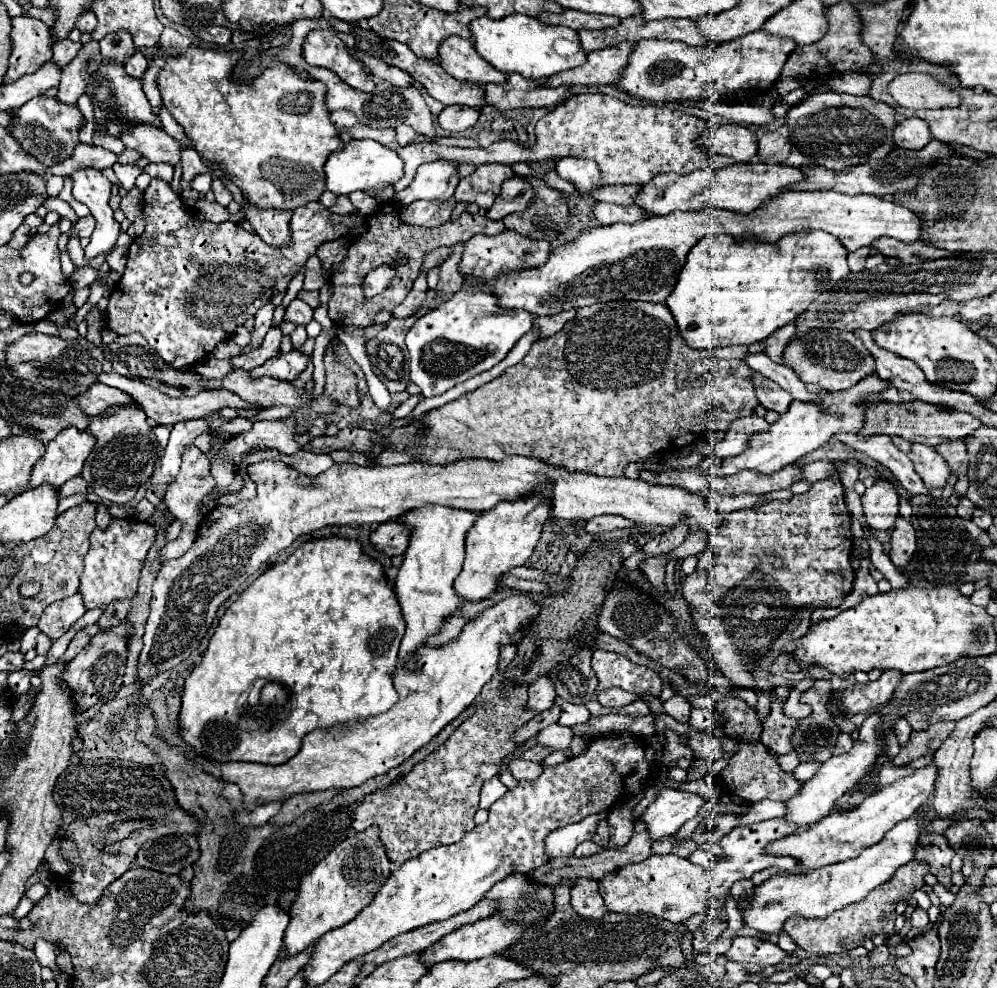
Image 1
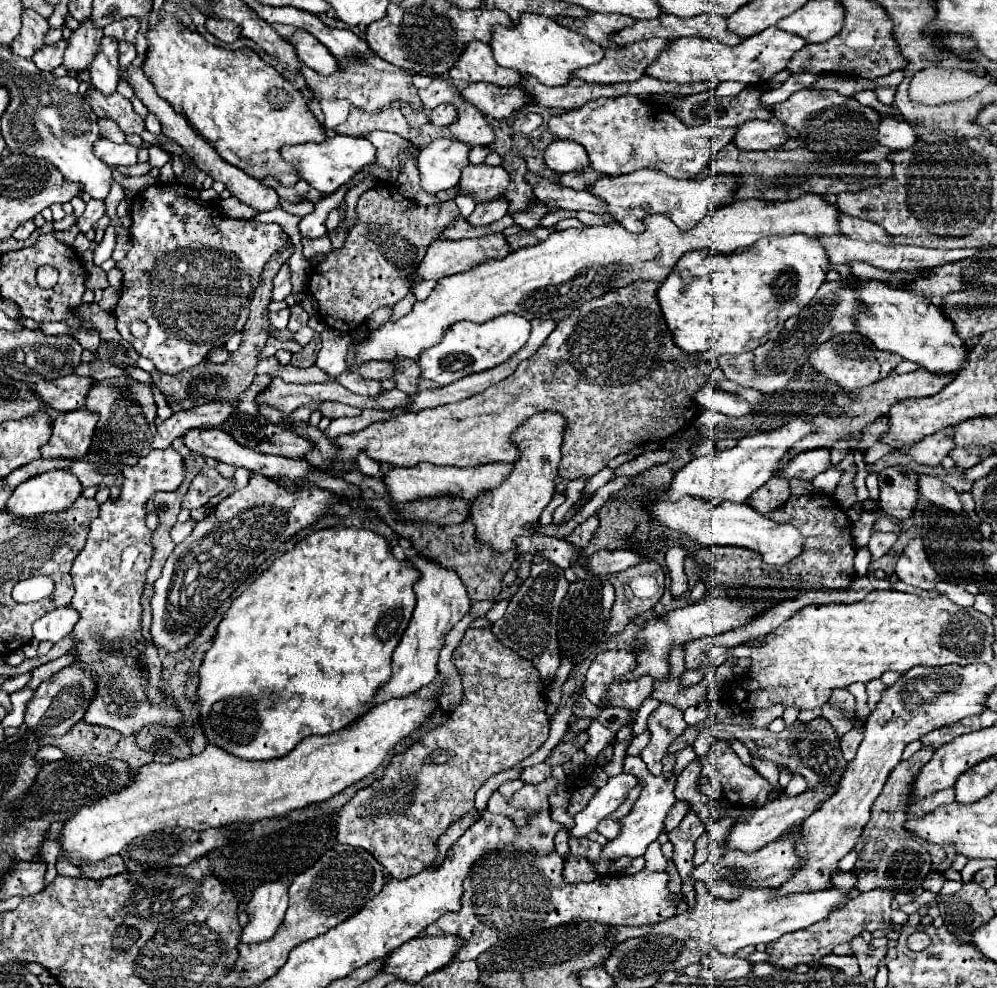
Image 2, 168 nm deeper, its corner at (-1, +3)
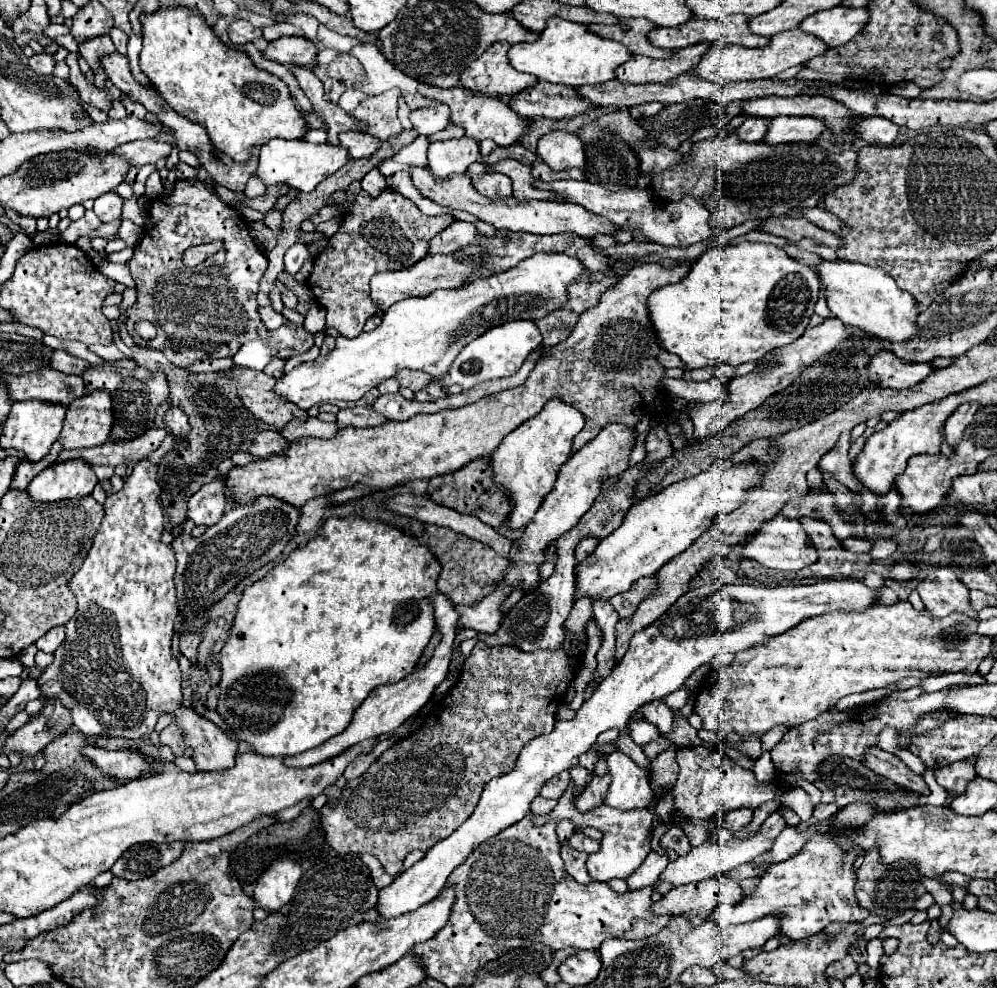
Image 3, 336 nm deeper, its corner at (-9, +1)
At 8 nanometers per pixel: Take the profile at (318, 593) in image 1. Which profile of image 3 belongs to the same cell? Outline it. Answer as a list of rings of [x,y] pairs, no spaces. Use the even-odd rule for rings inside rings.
[[[329,518],[319,536],[307,542],[303,548],[293,550],[285,562],[277,564],[265,578],[257,580],[253,586],[249,586],[243,592],[243,598],[237,606],[237,614],[231,626],[231,636],[225,642],[221,650],[221,680],[219,680],[219,704],[217,712],[233,732],[233,736],[241,742],[247,742],[257,754],[261,756],[295,756],[309,748],[319,746],[331,736],[341,734],[349,722],[353,712],[361,706],[361,702],[381,684],[399,682],[401,678],[409,676],[413,668],[417,666],[425,646],[429,644],[429,638],[435,630],[433,620],[433,608],[429,604],[429,596],[437,592],[435,584],[439,578],[441,566],[433,558],[433,554],[427,550],[427,546],[419,544],[415,538],[405,536],[401,530],[387,526],[383,522],[375,520],[351,520],[351,518]]]

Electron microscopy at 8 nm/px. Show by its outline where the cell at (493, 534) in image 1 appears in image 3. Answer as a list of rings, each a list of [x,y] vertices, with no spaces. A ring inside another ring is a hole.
[[[553,398],[537,416],[503,438],[491,456],[491,468],[495,486],[505,492],[505,498],[511,504],[511,514],[507,516],[507,526],[511,530],[523,528],[533,520],[545,494],[553,490],[559,468],[571,456],[571,440],[577,432],[581,432],[583,424],[583,416],[573,406],[567,406],[559,402],[559,398]]]

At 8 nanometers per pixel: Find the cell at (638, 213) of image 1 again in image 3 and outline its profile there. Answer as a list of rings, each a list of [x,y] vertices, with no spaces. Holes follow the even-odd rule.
[[[501,160],[495,166],[489,166],[491,172],[503,172],[513,180],[513,196],[519,200],[557,200],[557,194],[547,190],[537,190],[537,178],[531,174],[531,166],[525,166],[517,160]]]

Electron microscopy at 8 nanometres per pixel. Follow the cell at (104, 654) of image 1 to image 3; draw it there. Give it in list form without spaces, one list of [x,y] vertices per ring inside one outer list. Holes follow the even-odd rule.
[[[47,698],[43,710],[29,718],[25,726],[15,730],[5,740],[5,754],[17,750],[23,756],[33,756],[41,752],[51,740],[67,734],[73,726],[73,718],[59,698]]]

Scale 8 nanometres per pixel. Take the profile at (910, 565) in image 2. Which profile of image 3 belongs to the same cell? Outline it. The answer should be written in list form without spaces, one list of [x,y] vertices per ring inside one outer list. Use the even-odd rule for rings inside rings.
[[[933,566],[927,576],[919,580],[917,592],[925,608],[937,618],[947,616],[951,612],[963,612],[971,618],[977,616],[977,612],[969,606],[967,586],[959,582],[951,566]]]

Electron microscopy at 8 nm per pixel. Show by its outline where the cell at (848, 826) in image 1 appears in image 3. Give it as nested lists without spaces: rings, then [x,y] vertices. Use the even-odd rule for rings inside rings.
[[[709,878],[705,882],[691,882],[683,886],[675,886],[671,892],[667,892],[659,902],[653,904],[655,914],[689,914],[693,922],[701,924],[707,920],[715,908],[715,902],[719,902],[721,888],[725,882],[735,882],[735,902],[743,898],[743,890],[739,886],[739,880],[735,878]]]

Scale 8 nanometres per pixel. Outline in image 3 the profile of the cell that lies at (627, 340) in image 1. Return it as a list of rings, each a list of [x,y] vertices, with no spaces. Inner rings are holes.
[[[659,264],[631,268],[613,288],[601,294],[597,306],[581,314],[565,342],[543,348],[543,356],[525,384],[513,390],[485,396],[457,410],[417,414],[403,422],[389,420],[377,428],[343,428],[331,440],[299,438],[291,442],[285,454],[275,454],[247,466],[235,466],[225,476],[227,490],[233,490],[233,498],[239,504],[253,502],[257,496],[267,494],[293,506],[303,506],[311,498],[351,488],[357,482],[375,490],[389,490],[409,480],[429,480],[445,472],[455,472],[473,460],[489,460],[501,440],[533,418],[551,398],[571,404],[585,418],[585,428],[573,438],[573,454],[607,424],[615,422],[635,430],[635,424],[643,416],[661,420],[671,412],[671,402],[667,392],[661,390],[661,380],[665,380],[667,374],[657,354],[663,352],[663,348],[649,322],[647,300],[657,288],[679,282],[687,272],[687,264],[679,264],[673,270]]]

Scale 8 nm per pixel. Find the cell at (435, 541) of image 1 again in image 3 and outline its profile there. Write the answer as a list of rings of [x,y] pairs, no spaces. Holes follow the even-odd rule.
[[[441,592],[433,594],[431,596],[431,606],[435,608],[435,626],[437,626],[437,632],[441,634],[441,640],[439,644],[435,646],[433,650],[433,656],[425,662],[425,664],[419,664],[407,678],[399,680],[397,684],[385,684],[385,686],[377,686],[377,690],[373,690],[373,694],[369,694],[365,698],[365,702],[355,710],[353,714],[353,720],[351,724],[347,726],[345,732],[329,738],[327,742],[323,742],[321,746],[313,748],[313,750],[307,750],[303,754],[297,754],[293,758],[285,758],[285,764],[287,766],[297,766],[297,768],[305,768],[305,766],[313,766],[313,764],[319,764],[327,758],[333,758],[341,752],[345,752],[349,746],[353,744],[359,744],[367,738],[377,738],[377,736],[383,736],[383,734],[389,734],[393,732],[395,728],[399,728],[409,716],[417,714],[433,696],[435,688],[447,678],[449,674],[449,662],[451,662],[451,652],[453,652],[453,642],[455,642],[455,636],[457,636],[457,610],[455,610],[455,604],[449,602],[449,598],[445,598]]]

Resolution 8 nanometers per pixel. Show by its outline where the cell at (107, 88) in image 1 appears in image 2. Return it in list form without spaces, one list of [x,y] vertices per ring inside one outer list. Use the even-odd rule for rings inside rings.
[[[103,36],[99,52],[93,58],[93,64],[89,66],[91,82],[99,92],[115,92],[119,84],[119,52],[117,52],[117,40],[111,36]]]

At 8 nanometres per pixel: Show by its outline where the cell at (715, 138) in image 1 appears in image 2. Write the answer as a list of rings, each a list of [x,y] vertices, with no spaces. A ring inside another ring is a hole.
[[[749,120],[739,126],[735,144],[739,148],[749,148],[749,150],[773,150],[789,140],[791,132],[787,124],[773,124],[765,120]]]

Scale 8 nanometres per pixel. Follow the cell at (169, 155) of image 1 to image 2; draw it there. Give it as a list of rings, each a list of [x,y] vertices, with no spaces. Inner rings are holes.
[[[91,90],[91,92],[85,92],[85,100],[89,102],[91,110],[97,116],[115,120],[125,134],[127,132],[141,134],[145,130],[145,122],[135,114],[135,110],[131,108],[131,102],[119,92],[101,94],[99,90]]]

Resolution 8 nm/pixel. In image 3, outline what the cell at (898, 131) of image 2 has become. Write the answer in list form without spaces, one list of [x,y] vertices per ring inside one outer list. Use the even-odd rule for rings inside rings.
[[[881,116],[865,118],[855,130],[865,142],[875,146],[891,146],[899,136],[899,126]]]

